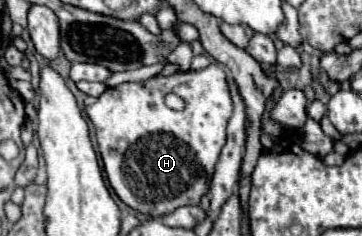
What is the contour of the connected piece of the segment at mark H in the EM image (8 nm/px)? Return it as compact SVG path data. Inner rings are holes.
M211 64L203 70L179 72L173 76L153 76L145 82L125 82L115 88L107 88L95 104L85 108L91 118L97 144L103 158L103 166L115 194L131 208L159 218L167 212L177 210L179 206L199 204L201 196L209 190L211 172L215 168L215 160L219 160L219 152L223 148L227 122L233 112L231 96L227 92L227 76L225 72ZM165 94L177 94L185 100L183 110L171 110L165 106Z

